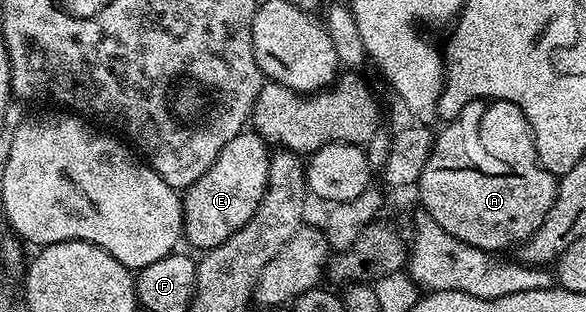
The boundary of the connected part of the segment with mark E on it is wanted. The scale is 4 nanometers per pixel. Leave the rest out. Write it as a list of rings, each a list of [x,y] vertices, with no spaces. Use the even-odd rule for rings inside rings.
[[[238,133],[217,155],[217,159],[201,179],[190,185],[182,194],[183,236],[186,244],[206,251],[225,243],[242,225],[249,223],[253,211],[263,198],[269,175],[269,146],[258,133]]]

